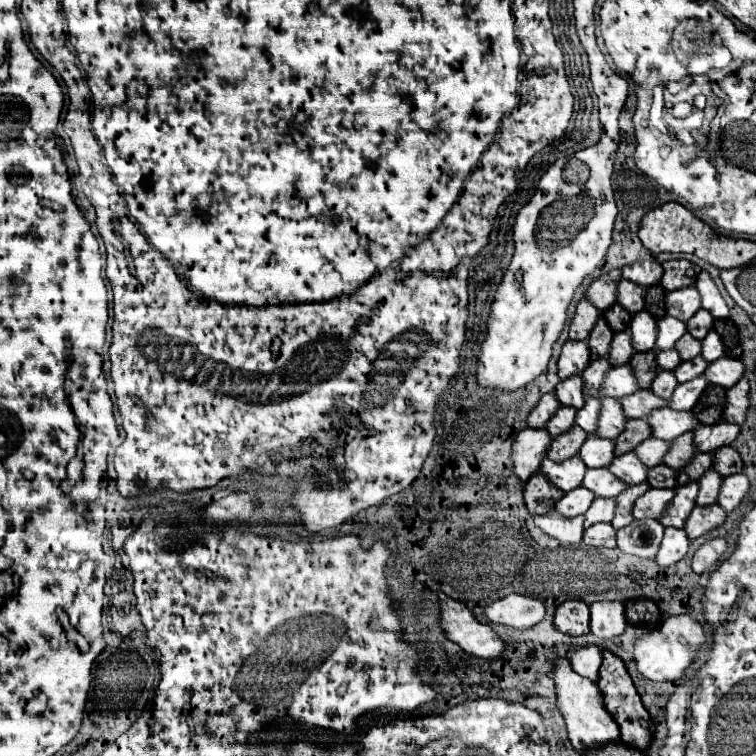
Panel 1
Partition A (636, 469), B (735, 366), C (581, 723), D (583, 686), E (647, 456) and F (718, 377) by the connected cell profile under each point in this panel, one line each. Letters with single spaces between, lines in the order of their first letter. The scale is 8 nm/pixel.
A
B F
C D
E

